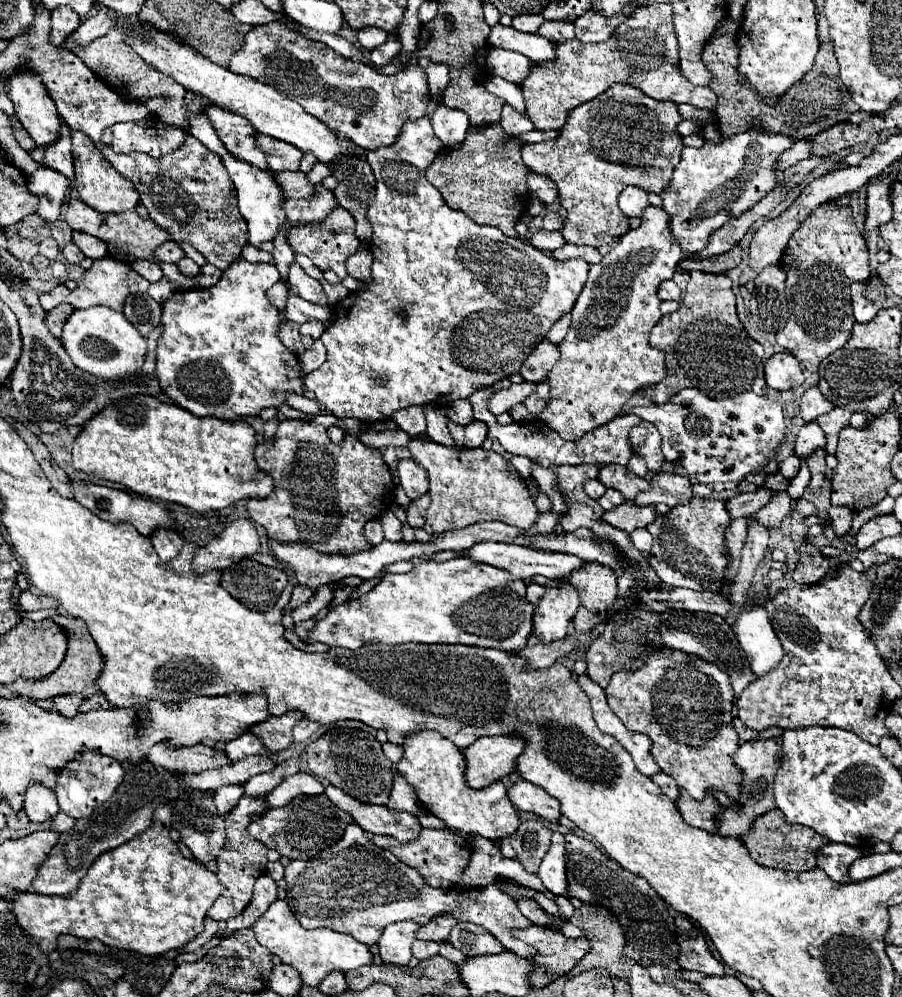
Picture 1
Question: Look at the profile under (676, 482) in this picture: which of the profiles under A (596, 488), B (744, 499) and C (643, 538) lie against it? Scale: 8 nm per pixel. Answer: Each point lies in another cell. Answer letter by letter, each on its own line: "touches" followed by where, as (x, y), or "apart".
A: apart
B: apart
C: apart

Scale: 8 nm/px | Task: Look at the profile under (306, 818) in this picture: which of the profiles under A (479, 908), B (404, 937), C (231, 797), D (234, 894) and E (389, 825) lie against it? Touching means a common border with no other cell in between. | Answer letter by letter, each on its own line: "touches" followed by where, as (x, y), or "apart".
A: touches (319, 852)
B: apart
C: apart
D: touches (255, 837)
E: touches (339, 807)

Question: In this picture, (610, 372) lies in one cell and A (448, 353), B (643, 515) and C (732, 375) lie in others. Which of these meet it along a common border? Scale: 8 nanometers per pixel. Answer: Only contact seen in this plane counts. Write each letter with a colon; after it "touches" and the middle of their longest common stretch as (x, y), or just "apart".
A: touches (582, 289)
B: apart
C: touches (657, 349)

